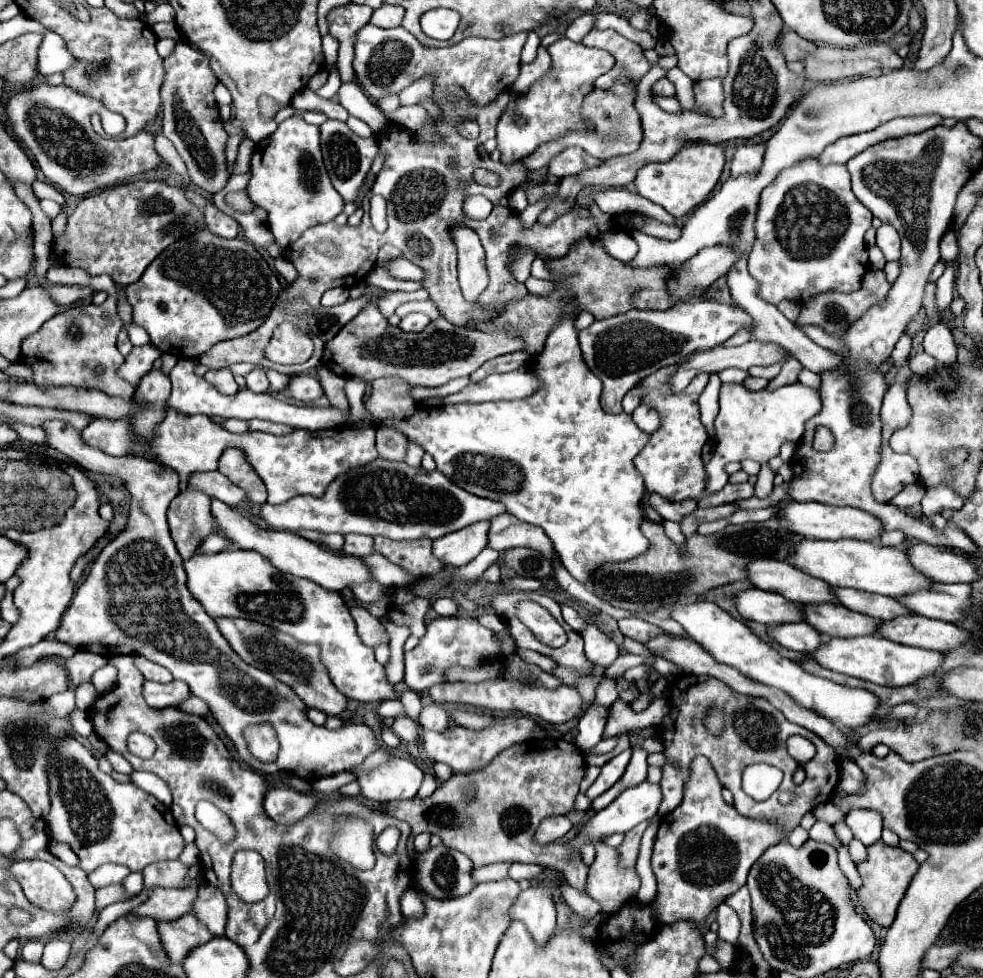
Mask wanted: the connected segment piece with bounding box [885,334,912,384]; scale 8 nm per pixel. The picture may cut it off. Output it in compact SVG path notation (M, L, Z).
M904 334L897 342L895 348L891 353L894 365L893 368L885 375L888 384L894 382L898 369L910 355L911 347L912 347L912 340L910 336Z

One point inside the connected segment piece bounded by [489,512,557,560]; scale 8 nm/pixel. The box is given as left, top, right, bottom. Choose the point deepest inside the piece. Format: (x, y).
(506, 531)

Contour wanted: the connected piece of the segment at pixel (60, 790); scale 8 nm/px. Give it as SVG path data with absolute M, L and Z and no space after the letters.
M65 738L51 754L49 834L67 842L79 856L79 868L95 870L105 862L123 864L133 872L159 860L175 860L185 848L171 810L135 784L115 782L97 768L97 760L75 738Z

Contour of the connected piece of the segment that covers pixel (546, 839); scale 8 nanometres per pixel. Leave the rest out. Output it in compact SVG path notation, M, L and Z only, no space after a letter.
M549 816L539 824L539 828L535 832L535 842L543 844L543 846L551 844L551 842L563 838L571 830L571 826L573 824L567 816Z

